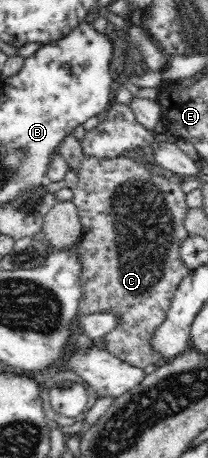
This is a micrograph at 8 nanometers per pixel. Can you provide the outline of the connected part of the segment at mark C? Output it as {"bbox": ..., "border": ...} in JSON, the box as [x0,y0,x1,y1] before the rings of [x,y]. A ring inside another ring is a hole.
{"bbox":[72,156,190,369],"border":[[[86,156],[77,174],[77,188],[73,191],[72,201],[82,223],[81,237],[74,248],[80,265],[78,278],[82,291],[78,314],[116,315],[114,328],[104,335],[101,343],[117,359],[139,369],[155,365],[161,359],[165,361],[167,358],[153,348],[151,339],[167,319],[167,311],[180,280],[190,272],[181,256],[181,245],[190,235],[185,228],[188,215],[186,195],[179,184],[166,180],[167,177],[163,175],[153,175],[145,169],[144,162],[137,163],[133,159],[120,156],[101,161]]]}

